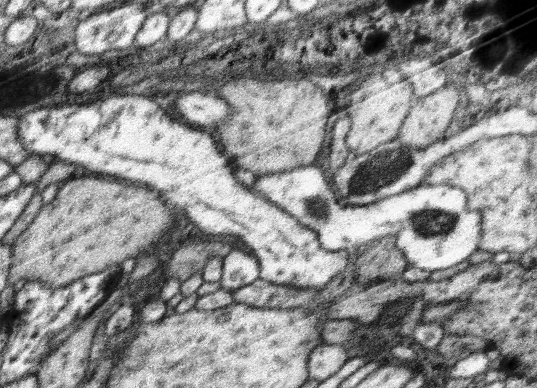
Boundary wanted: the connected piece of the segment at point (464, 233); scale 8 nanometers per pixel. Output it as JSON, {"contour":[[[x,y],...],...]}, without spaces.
{"contour":[[[310,165],[297,168],[286,173],[271,174],[256,177],[254,190],[258,191],[266,200],[277,207],[284,209],[289,215],[298,219],[301,225],[308,226],[318,232],[318,239],[328,250],[342,250],[346,248],[362,249],[386,235],[394,235],[396,238],[396,249],[400,250],[407,263],[413,267],[419,267],[428,272],[436,272],[440,269],[454,267],[462,261],[474,255],[481,245],[484,233],[484,216],[482,211],[470,211],[466,191],[460,187],[448,187],[448,185],[420,185],[415,189],[399,193],[366,206],[348,206],[338,203],[335,190],[326,173]]]}

